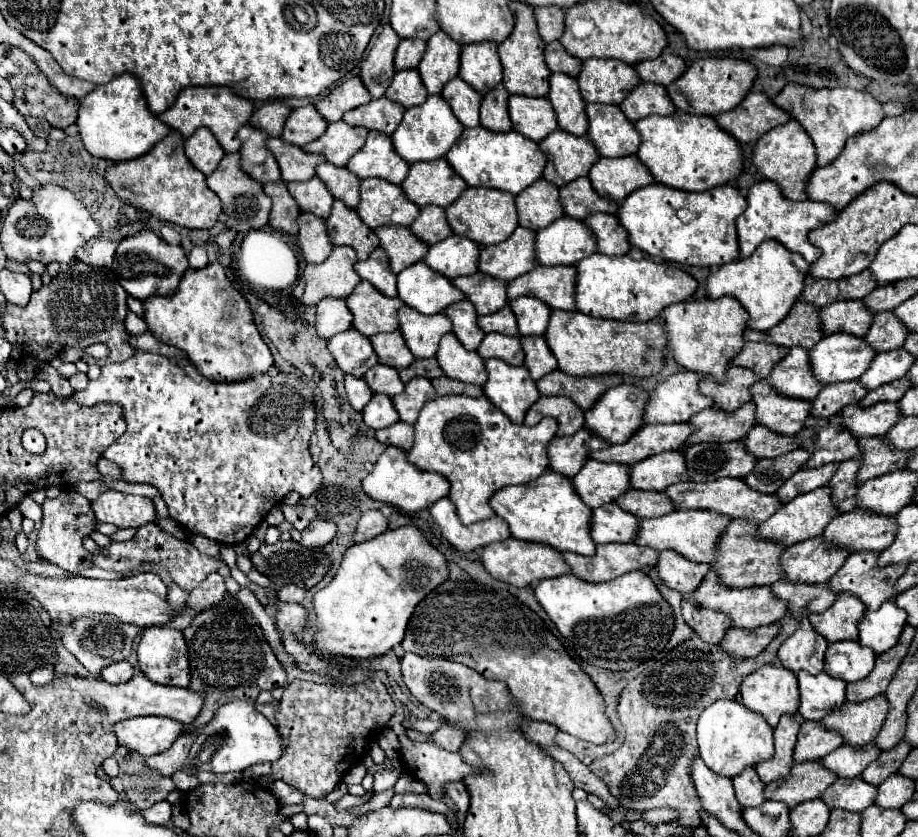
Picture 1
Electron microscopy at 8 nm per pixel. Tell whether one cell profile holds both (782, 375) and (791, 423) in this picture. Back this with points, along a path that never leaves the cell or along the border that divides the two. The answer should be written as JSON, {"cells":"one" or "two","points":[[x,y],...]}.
{"cells":"two","points":[[768,378],[769,384],[773,387],[773,390],[777,391],[777,394],[785,395],[785,398],[812,401]]}

